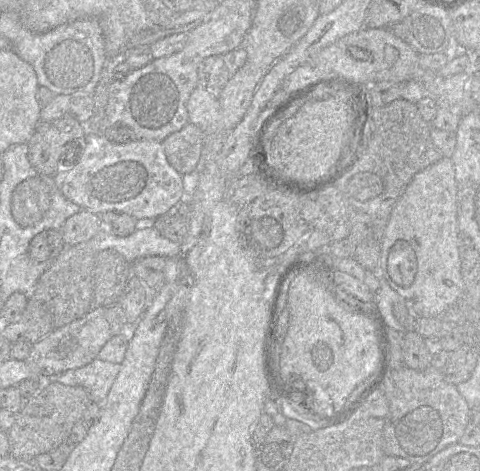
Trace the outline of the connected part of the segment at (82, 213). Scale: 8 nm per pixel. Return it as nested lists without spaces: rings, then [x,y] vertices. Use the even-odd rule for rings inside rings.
[[[81,209],[70,216],[60,229],[65,245],[78,245],[94,237],[103,228],[100,215]]]

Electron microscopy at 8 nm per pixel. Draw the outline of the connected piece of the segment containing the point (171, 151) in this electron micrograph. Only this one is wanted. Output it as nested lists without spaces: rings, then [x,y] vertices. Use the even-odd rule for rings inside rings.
[[[191,122],[162,141],[167,161],[181,175],[196,169],[203,145],[204,133]]]

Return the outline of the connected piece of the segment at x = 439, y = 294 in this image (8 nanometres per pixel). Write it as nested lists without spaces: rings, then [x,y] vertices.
[[[443,157],[412,178],[395,204],[380,241],[381,276],[409,304],[415,317],[441,317],[450,305],[462,298],[459,235],[455,167],[451,158]]]

